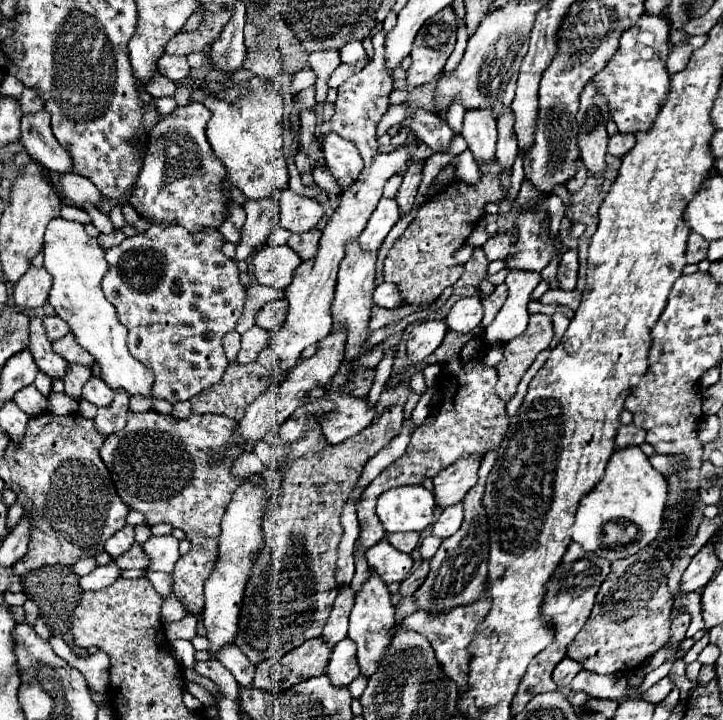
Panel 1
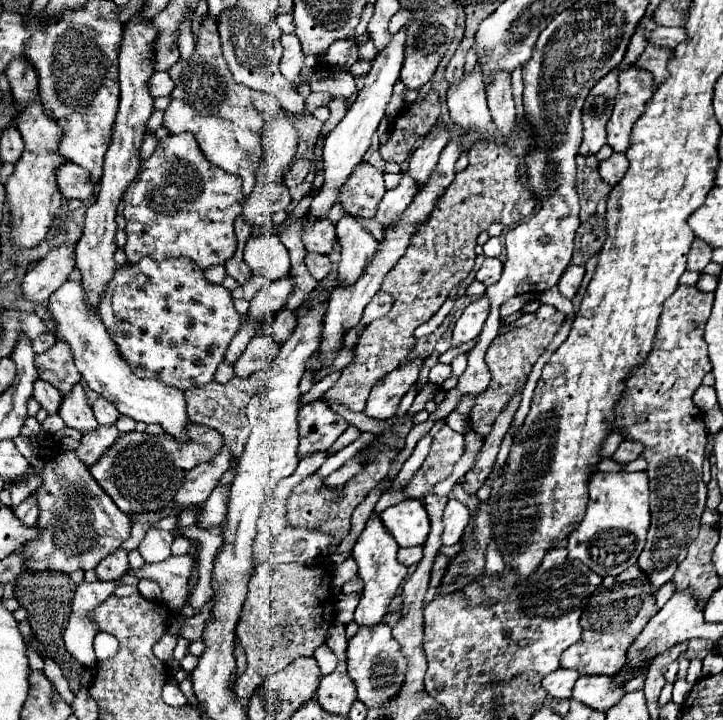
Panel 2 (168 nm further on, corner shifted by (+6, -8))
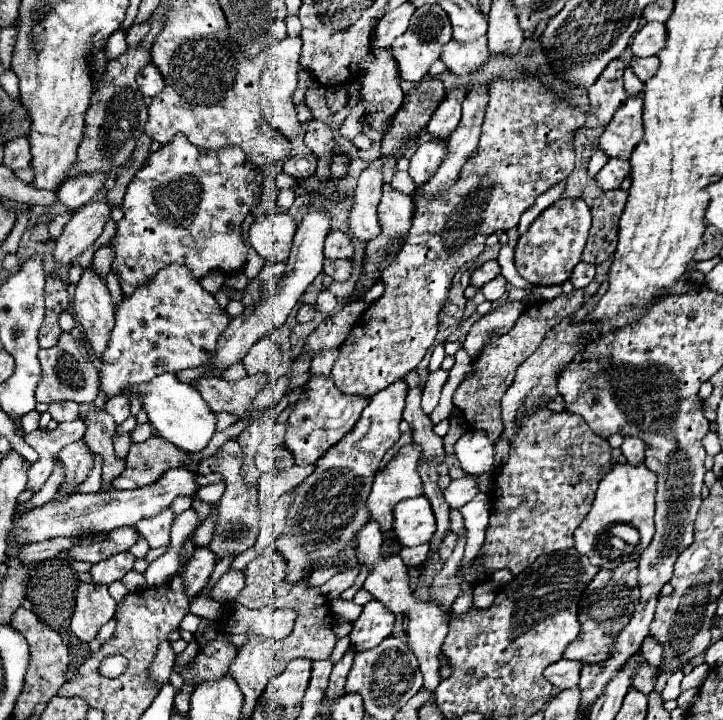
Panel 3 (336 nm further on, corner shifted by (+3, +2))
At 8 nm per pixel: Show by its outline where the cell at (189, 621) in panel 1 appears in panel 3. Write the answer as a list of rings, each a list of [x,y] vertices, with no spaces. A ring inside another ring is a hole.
[[[165,640],[165,642],[159,644],[155,660],[151,664],[151,680],[159,682],[159,684],[165,684],[169,680],[169,674],[171,674],[173,666],[175,666],[175,652],[171,648],[171,642]]]

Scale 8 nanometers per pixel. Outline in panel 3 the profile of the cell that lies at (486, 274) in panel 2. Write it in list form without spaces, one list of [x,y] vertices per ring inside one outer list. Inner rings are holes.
[[[489,260],[489,262],[485,262],[483,266],[479,266],[479,268],[471,274],[471,284],[479,288],[479,286],[487,284],[489,280],[497,278],[499,274],[501,274],[501,266],[499,266],[499,262],[497,262],[497,260]]]

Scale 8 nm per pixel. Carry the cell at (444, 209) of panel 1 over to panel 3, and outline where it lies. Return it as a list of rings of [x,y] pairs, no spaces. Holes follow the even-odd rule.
[[[521,70],[505,72],[491,84],[489,104],[485,110],[481,140],[477,148],[479,156],[465,162],[457,184],[447,194],[431,199],[417,198],[409,236],[403,248],[395,254],[395,260],[383,270],[381,280],[385,284],[385,294],[367,308],[367,312],[359,318],[359,324],[355,324],[355,328],[339,348],[339,358],[331,374],[335,386],[341,392],[371,398],[375,392],[387,388],[393,380],[417,368],[427,348],[435,342],[439,324],[437,314],[447,300],[457,270],[483,252],[485,238],[489,234],[517,226],[519,216],[535,204],[535,198],[539,194],[547,192],[571,174],[571,170],[575,168],[571,134],[583,124],[585,114],[581,110],[569,108]]]

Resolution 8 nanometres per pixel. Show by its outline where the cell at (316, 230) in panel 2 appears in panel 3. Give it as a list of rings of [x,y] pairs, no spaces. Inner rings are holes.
[[[329,230],[325,238],[325,258],[351,258],[353,256],[353,242],[341,230]]]

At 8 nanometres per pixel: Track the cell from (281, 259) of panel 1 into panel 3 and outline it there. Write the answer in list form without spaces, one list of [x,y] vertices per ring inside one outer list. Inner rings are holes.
[[[289,214],[255,216],[249,230],[249,242],[265,262],[285,262],[291,250],[297,224]]]

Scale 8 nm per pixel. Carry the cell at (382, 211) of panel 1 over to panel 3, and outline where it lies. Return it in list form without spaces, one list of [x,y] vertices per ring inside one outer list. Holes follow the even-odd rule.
[[[435,140],[421,144],[409,160],[409,176],[415,184],[425,184],[439,168],[439,160],[443,160],[443,144],[435,144]]]

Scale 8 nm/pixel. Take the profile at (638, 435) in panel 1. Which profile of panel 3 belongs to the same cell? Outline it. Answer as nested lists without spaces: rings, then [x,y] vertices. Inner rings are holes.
[[[631,436],[631,438],[625,438],[625,440],[623,440],[621,452],[623,452],[623,456],[627,458],[629,464],[637,466],[637,464],[641,464],[643,458],[645,458],[645,444],[643,444],[641,438]]]

